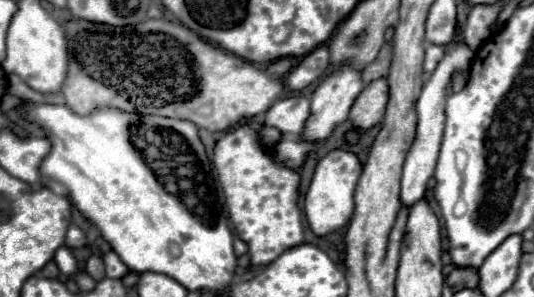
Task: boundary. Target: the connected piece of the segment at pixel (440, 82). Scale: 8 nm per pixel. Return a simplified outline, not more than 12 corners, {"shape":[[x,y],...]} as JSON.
{"shape":[[449,46],[417,100],[417,138],[407,154],[401,202],[415,204],[433,178],[449,78],[475,52]]}

